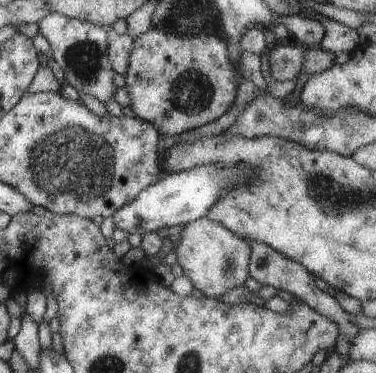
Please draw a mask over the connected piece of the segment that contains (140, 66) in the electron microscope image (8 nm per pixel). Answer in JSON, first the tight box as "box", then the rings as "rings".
{"box":[124,26,238,139],"rings":[[[151,26],[136,38],[132,46],[127,78],[124,87],[130,98],[130,108],[141,120],[150,122],[164,139],[212,123],[223,116],[234,104],[238,93],[238,70],[234,67],[224,40],[201,32],[186,34],[173,29],[157,29]]]}

